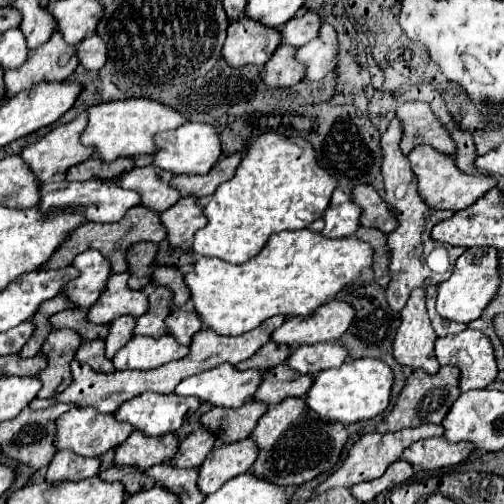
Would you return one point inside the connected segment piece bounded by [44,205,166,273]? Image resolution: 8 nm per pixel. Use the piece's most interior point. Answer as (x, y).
(113, 240)

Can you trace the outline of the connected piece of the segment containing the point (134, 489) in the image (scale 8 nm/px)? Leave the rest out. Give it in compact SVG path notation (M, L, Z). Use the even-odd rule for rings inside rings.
M112 465L110 469L102 471L100 479L102 481L120 481L120 483L124 483L128 495L144 491L144 489L150 489L150 487L156 485L138 467L120 467L120 465Z

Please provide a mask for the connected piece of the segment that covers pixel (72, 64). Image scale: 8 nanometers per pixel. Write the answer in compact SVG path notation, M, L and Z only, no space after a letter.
M56 31L44 45L30 53L28 61L12 71L4 73L8 97L28 89L40 81L64 81L78 67L76 45L68 45Z

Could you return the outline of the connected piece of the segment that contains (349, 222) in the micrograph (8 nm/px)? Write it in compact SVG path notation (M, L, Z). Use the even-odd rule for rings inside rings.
M346 201L336 207L328 207L324 213L326 227L324 227L322 235L330 237L330 239L354 235L360 227L360 215L362 215L362 209L354 201Z

